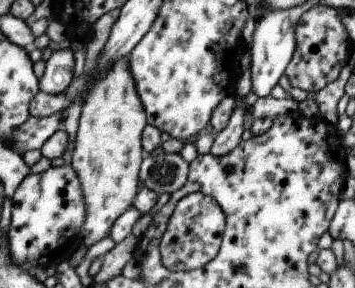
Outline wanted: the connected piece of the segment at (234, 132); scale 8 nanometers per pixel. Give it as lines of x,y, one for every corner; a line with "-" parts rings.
236,95
235,99
239,102
235,104
232,115
222,131
218,132
211,147
211,154
216,157
225,156
230,153
242,140
242,132
244,131
244,118
249,112
249,107
244,103
240,95

